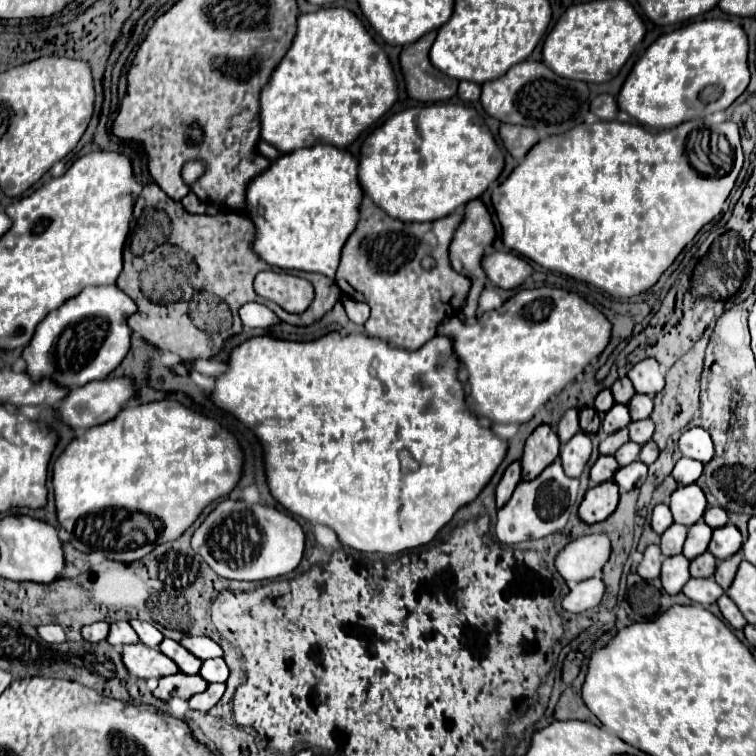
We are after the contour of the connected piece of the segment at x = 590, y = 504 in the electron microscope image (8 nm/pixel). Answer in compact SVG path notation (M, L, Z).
M613 481L599 483L591 489L587 489L583 501L579 503L577 515L585 523L597 523L601 519L607 519L609 513L613 513L613 507L617 507L619 489Z

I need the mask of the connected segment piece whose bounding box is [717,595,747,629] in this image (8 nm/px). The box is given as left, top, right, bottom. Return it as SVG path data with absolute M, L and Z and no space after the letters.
M721 595L721 597L717 599L717 605L719 605L719 611L721 611L721 615L723 615L723 619L727 621L729 627L733 627L733 629L743 629L743 627L747 625L745 619L743 619L743 615L737 611L737 605L735 605L727 595Z

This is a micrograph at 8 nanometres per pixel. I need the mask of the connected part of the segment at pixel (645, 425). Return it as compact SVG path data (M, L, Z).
M641 419L641 421L631 421L627 425L627 431L629 431L629 439L635 441L635 443L645 443L651 439L653 435L653 421L651 419Z

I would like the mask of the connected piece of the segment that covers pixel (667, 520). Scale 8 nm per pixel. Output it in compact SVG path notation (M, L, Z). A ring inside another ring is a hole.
M659 503L655 505L655 509L651 511L651 519L649 519L649 525L655 533L663 533L669 525L673 523L673 519L669 517L669 507L665 503Z

